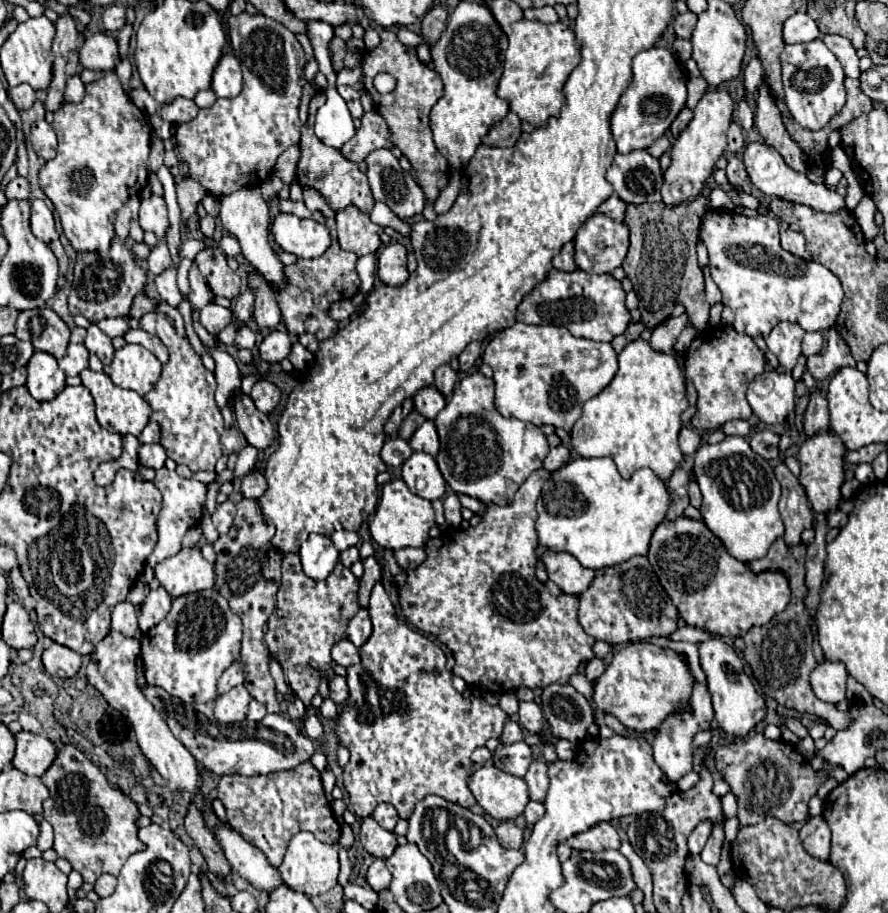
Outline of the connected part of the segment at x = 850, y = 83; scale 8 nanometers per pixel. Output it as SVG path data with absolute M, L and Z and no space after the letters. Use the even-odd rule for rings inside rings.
M844 79L844 87L846 87L846 107L842 111L842 115L864 115L868 111L872 111L872 101L866 95L860 95L858 89L858 79Z

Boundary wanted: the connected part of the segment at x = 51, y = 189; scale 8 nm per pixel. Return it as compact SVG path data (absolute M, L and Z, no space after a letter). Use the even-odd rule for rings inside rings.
M106 71L102 79L86 85L86 95L80 103L64 103L54 113L54 131L58 135L58 153L52 161L44 163L40 171L40 187L54 203L60 217L62 231L76 253L108 251L114 237L114 219L118 209L128 199L129 185L138 181L139 169L148 167L150 154L150 127L146 115L132 103L124 91L116 71Z

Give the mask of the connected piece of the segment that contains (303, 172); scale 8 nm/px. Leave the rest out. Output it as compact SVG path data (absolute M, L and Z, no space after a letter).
M318 91L308 105L308 121L302 125L302 139L300 139L300 161L298 161L298 175L296 175L298 183L304 187L314 187L318 193L322 193L322 197L334 211L340 211L348 205L356 205L364 213L370 213L374 207L374 197L372 197L366 173L362 173L356 163L344 159L344 155L338 149L324 145L314 135L314 129L312 129L314 115L316 115L318 107L324 103L326 103L326 95L322 91Z

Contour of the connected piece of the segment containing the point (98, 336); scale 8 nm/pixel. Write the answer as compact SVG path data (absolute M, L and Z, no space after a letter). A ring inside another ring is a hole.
M94 323L88 327L88 335L86 335L86 341L84 341L86 349L90 353L96 353L100 357L100 361L104 363L104 371L108 373L110 371L110 363L114 359L114 347L112 347L112 339L102 333Z

